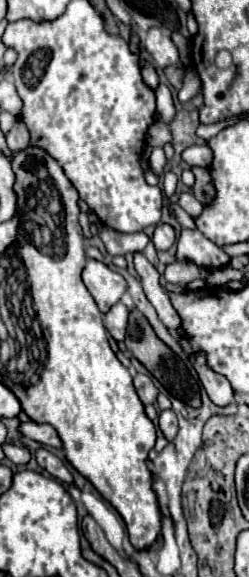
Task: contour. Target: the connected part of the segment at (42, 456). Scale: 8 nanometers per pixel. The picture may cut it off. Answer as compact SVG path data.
M40 447L40 449L36 451L36 461L38 461L38 465L40 465L42 469L46 469L54 479L58 479L58 481L62 481L62 483L66 483L66 485L72 485L72 483L74 483L72 473L70 473L70 471L64 467L64 463L62 463L54 453L50 453L48 449Z

